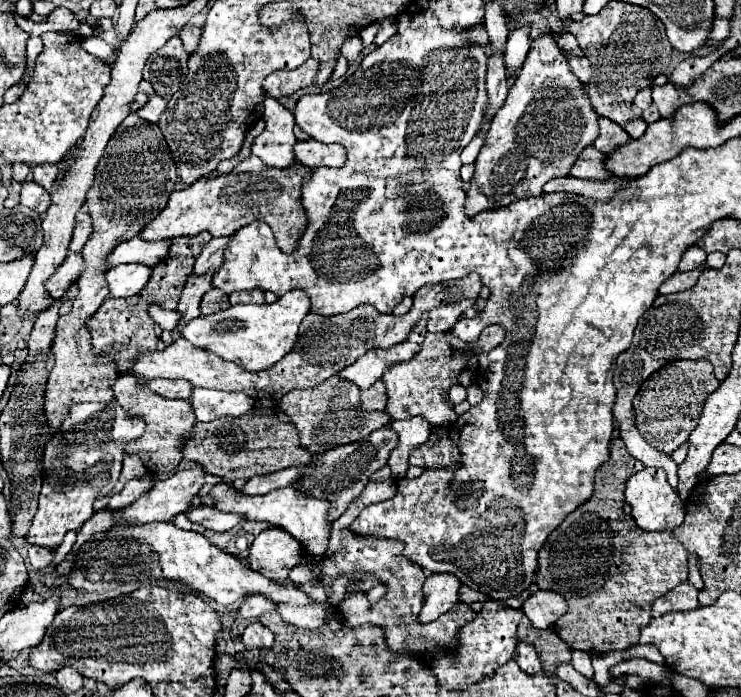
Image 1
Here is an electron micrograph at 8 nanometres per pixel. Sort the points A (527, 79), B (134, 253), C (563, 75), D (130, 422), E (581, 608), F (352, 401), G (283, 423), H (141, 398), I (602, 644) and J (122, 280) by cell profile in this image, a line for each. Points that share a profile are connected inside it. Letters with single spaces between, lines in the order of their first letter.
A C
B
D
E I
F
G
H
J

